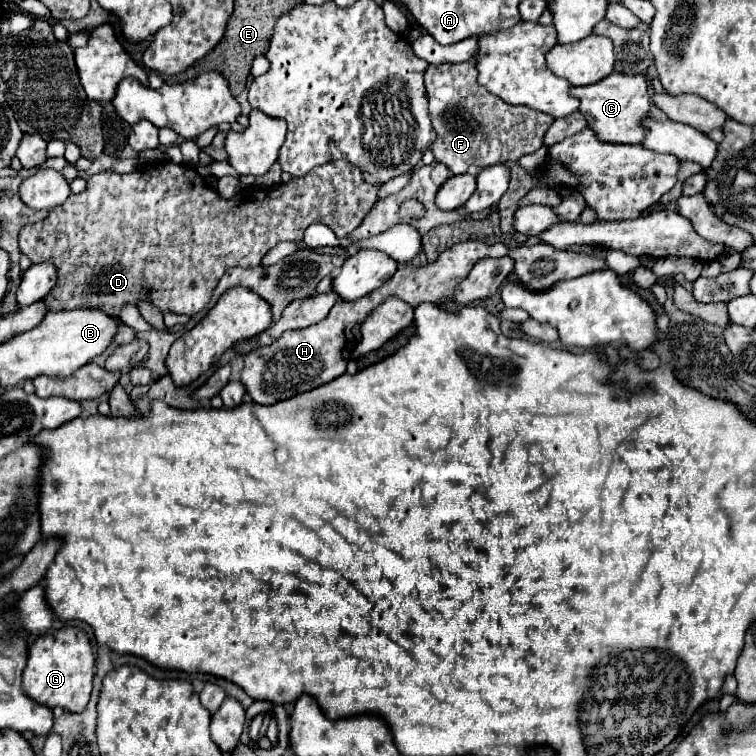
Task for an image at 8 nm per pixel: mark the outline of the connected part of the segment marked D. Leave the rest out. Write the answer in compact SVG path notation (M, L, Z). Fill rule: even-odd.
M161 162L161 164L149 164L143 166L135 172L129 174L119 174L119 172L99 172L93 174L87 180L87 188L81 194L71 194L61 206L53 208L49 212L49 216L37 224L29 224L21 230L19 234L19 248L23 254L27 254L31 258L33 264L39 262L53 262L57 266L57 286L53 288L53 292L43 300L51 310L73 310L73 308L101 308L107 314L119 316L121 306L123 304L133 304L135 306L135 298L145 296L149 298L161 312L171 310L175 314L185 314L185 316L193 316L195 312L203 310L207 306L207 302L213 296L213 290L217 286L217 282L221 280L221 276L225 274L227 268L231 266L259 266L261 258L279 242L301 242L303 240L303 232L311 222L321 222L325 226L329 226L337 238L345 238L349 232L353 232L365 218L365 214L373 208L373 204L377 202L377 190L379 186L369 186L367 182L361 182L361 170L357 170L357 166L353 166L351 162L327 162L323 166L313 168L309 174L301 176L301 178L291 178L287 184L279 184L277 188L269 188L269 190L241 190L237 196L233 196L231 200L225 200L219 196L217 190L211 190L205 186L203 178L193 170L193 168L185 168L183 164L173 164L173 162Z

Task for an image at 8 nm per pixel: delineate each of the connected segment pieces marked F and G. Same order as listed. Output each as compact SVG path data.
M473 60L455 66L429 66L425 72L429 98L429 118L437 134L431 152L437 162L445 164L453 174L477 174L491 164L515 164L523 154L531 154L543 146L543 136L553 118L529 110L527 106L509 106L501 98L477 84L477 68Z
M61 628L31 642L29 660L23 670L23 690L47 708L61 708L75 714L83 712L91 694L93 666L95 658L89 636L81 628Z

